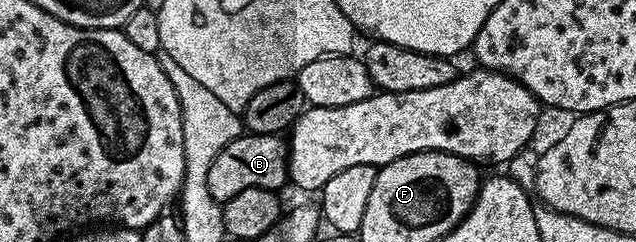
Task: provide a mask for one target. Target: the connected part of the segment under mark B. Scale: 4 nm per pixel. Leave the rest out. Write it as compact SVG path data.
M248 133L235 137L218 151L210 164L206 187L210 189L210 195L216 202L223 203L234 199L238 191L246 191L250 187L280 191L289 181L288 146L285 138L274 133Z

